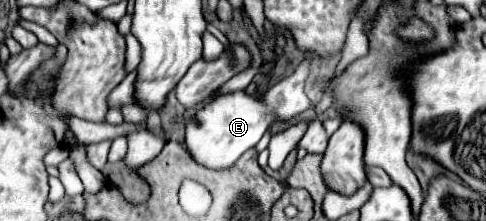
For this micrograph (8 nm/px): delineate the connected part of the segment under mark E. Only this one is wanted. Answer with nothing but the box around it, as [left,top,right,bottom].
[185,62,309,168]

